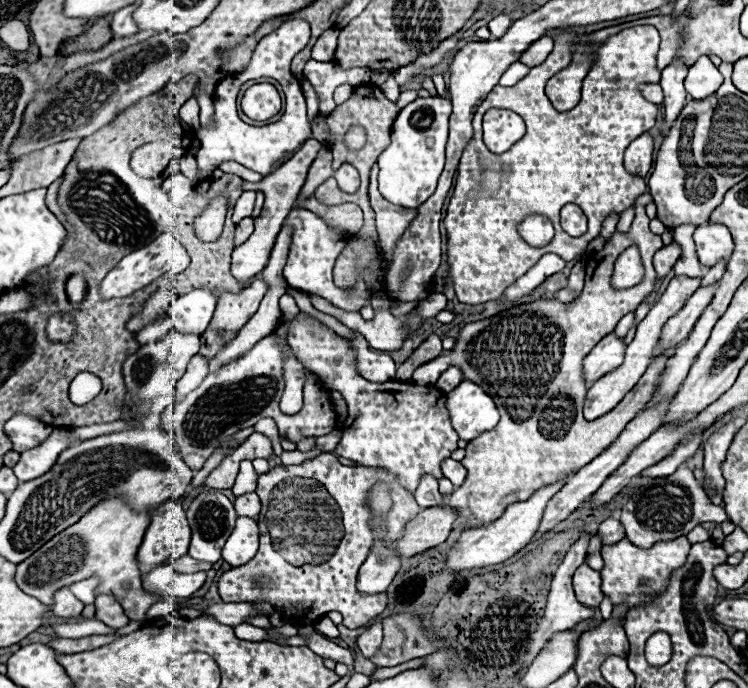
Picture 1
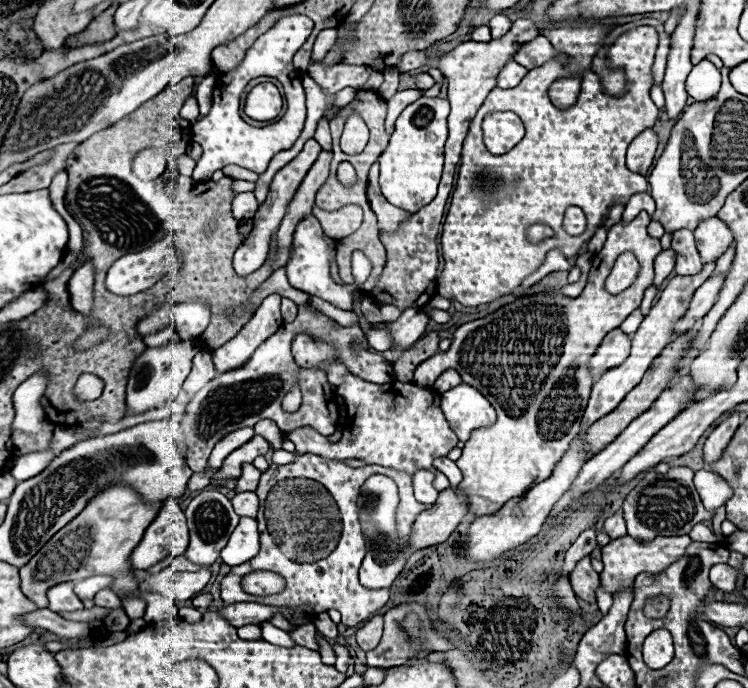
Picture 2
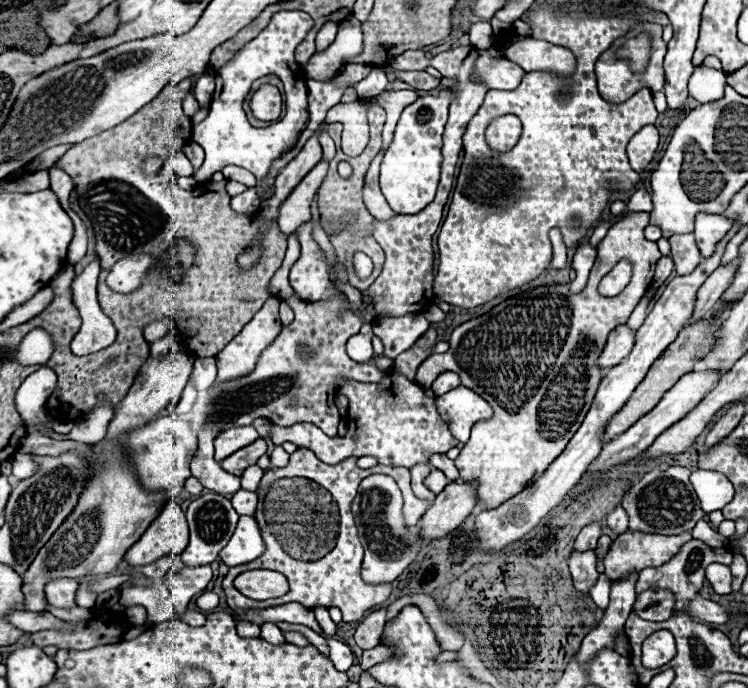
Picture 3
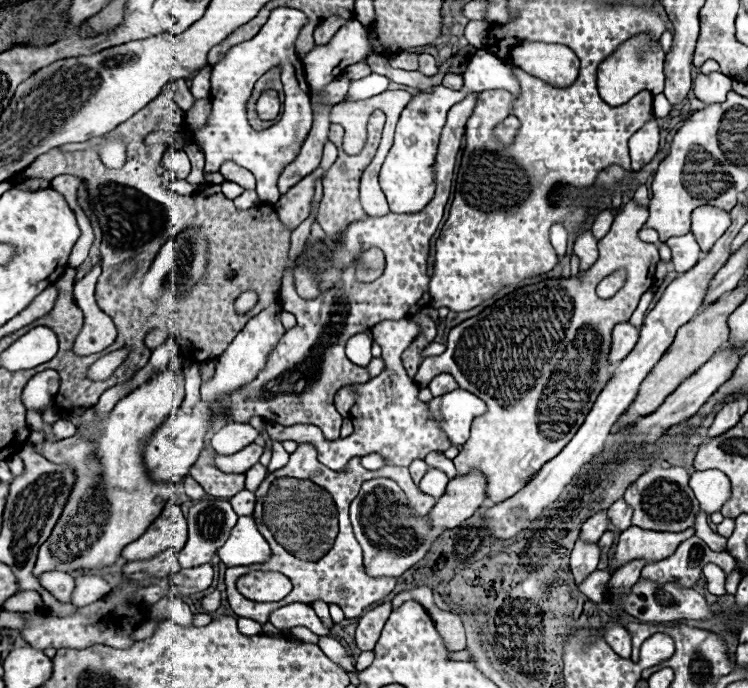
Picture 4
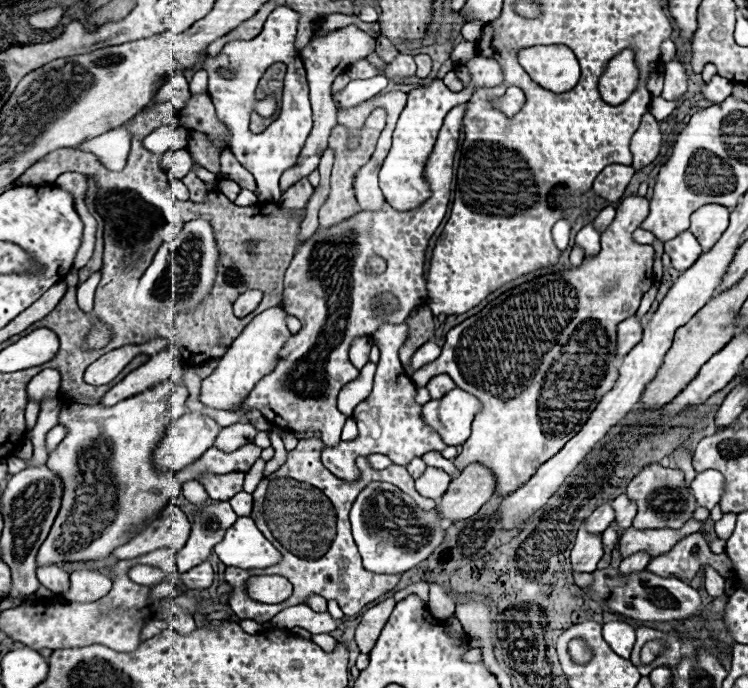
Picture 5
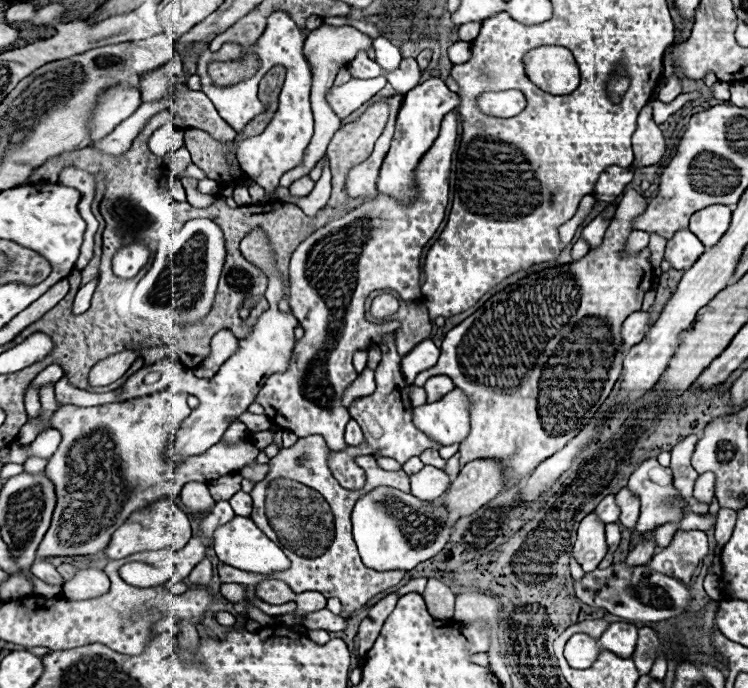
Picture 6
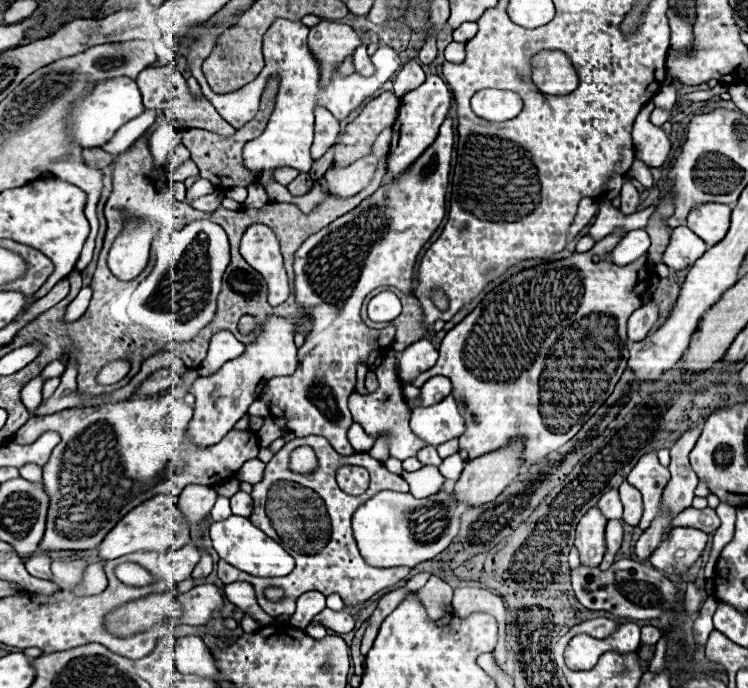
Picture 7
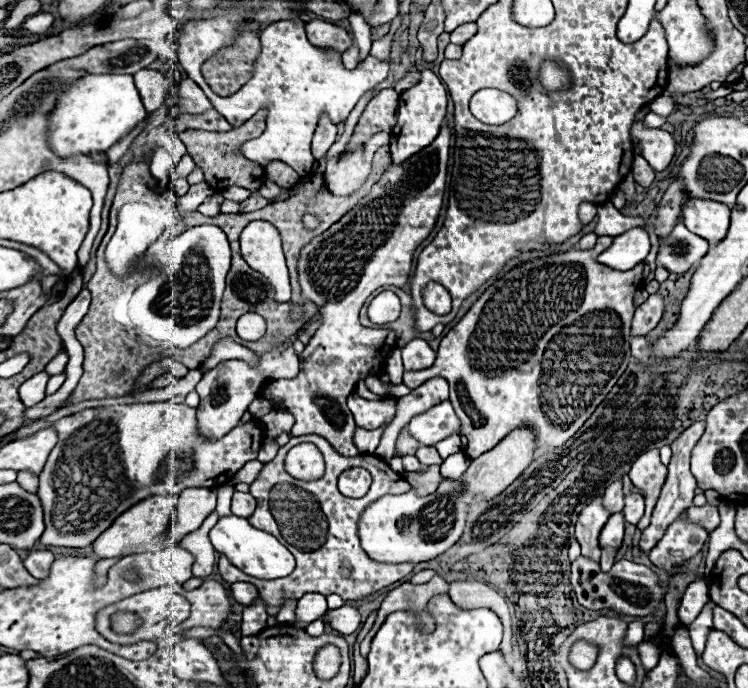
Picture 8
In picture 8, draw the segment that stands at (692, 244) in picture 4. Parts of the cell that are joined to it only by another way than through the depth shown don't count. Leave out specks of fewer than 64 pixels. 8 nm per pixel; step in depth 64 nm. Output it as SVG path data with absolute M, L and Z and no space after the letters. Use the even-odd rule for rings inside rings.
M676 224L666 244L660 248L656 262L670 272L686 272L708 252L708 242L688 232L684 224Z

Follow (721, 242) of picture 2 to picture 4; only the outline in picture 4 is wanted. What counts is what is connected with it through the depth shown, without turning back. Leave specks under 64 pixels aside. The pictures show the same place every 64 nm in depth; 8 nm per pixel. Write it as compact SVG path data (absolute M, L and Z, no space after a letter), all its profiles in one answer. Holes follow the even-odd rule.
M696 208L692 212L692 234L696 236L702 252L710 252L712 244L726 232L730 226L730 214L718 208Z

